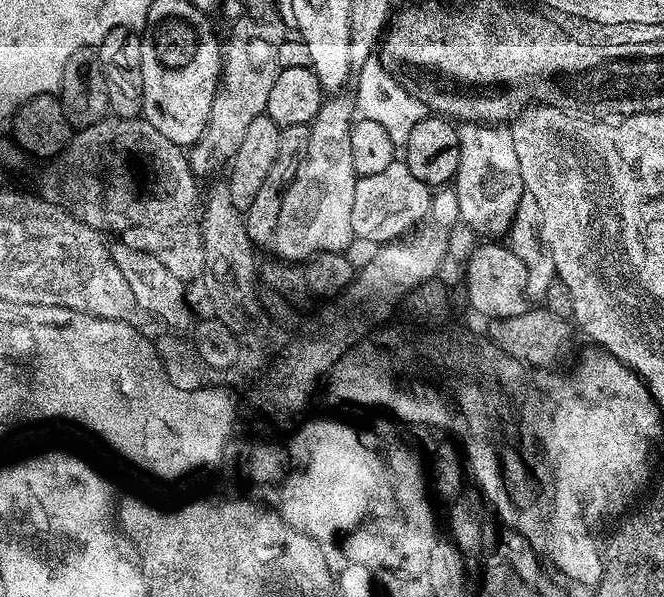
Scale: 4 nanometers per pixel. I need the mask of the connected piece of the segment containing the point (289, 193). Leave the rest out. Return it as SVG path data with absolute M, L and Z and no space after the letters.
M336 94L325 99L324 104L318 110L316 119L312 121L312 137L310 138L310 150L308 156L302 162L298 174L290 182L282 200L282 214L278 214L274 245L288 260L304 260L313 254L323 251L348 250L354 241L352 231L352 211L354 210L354 192L356 181L356 166L354 162L354 150L351 146L352 125L354 123L354 104L344 94Z

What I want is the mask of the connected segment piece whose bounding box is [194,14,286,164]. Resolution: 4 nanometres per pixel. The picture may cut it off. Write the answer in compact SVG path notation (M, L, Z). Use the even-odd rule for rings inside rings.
M244 14L232 24L232 33L222 48L222 87L214 98L212 113L208 119L208 131L201 136L194 151L204 164L227 161L242 146L242 137L254 118L265 115L270 102L270 90L274 78L278 78L281 66L278 62L278 46L286 38L284 24L280 20L263 20L260 14Z

